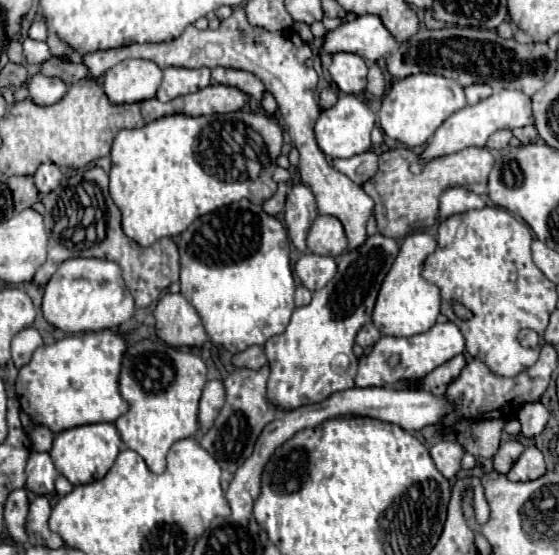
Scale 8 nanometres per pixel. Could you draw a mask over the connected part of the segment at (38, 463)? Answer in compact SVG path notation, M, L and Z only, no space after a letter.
M33 451L27 461L27 485L25 487L33 491L35 495L47 495L55 489L53 487L55 477L57 477L57 469L49 453Z

